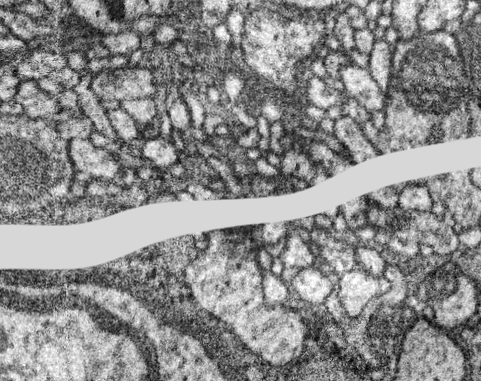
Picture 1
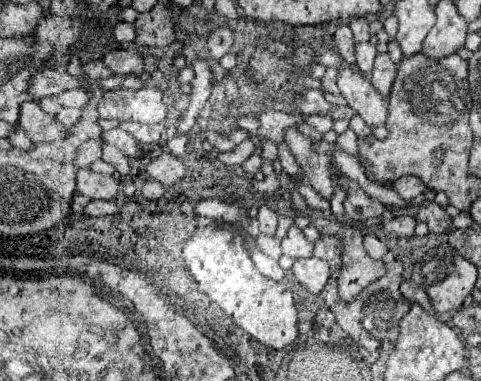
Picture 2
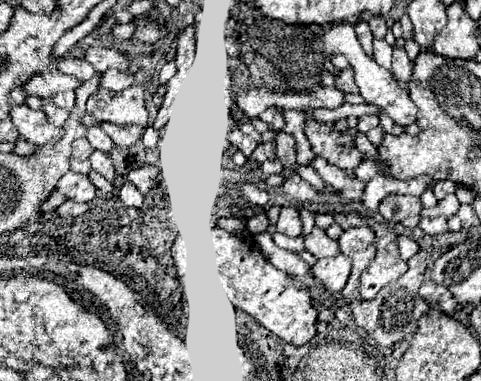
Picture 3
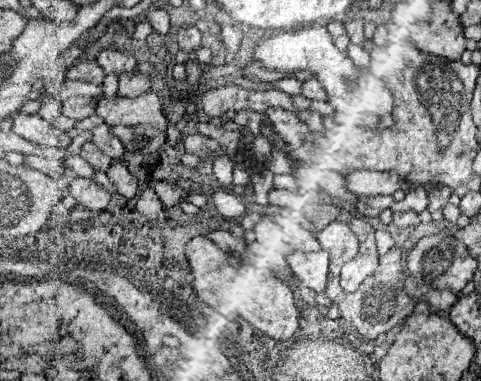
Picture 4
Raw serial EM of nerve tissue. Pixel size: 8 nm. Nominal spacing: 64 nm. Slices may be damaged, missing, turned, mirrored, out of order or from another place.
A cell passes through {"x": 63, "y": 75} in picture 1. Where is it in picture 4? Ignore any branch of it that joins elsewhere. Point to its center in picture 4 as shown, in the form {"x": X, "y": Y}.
{"x": 76, "y": 108}

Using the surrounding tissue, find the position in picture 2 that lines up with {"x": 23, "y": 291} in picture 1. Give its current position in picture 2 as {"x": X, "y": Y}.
{"x": 17, "y": 264}

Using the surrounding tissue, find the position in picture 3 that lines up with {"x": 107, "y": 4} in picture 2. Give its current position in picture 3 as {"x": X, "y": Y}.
{"x": 90, "y": 5}

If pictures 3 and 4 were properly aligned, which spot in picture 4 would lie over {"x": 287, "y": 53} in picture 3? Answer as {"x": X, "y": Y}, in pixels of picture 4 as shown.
{"x": 260, "y": 60}

